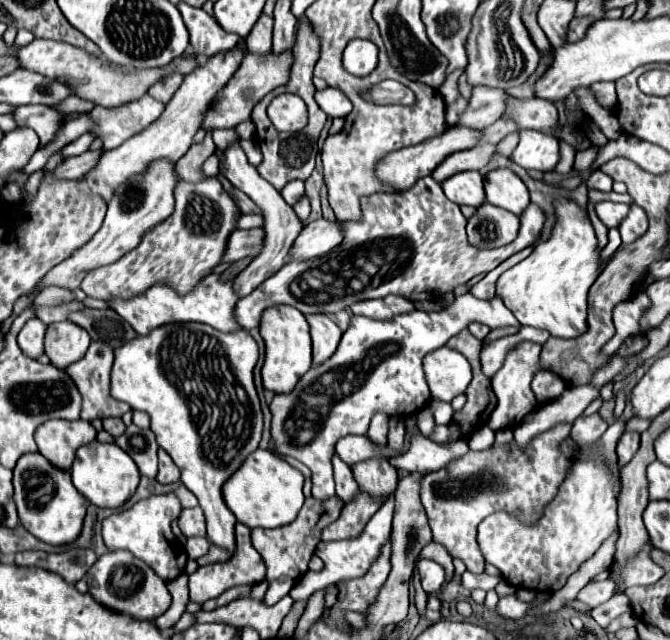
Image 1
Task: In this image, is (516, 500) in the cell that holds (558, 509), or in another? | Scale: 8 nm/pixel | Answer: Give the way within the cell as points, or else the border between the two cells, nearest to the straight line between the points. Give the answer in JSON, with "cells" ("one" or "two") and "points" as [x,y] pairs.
{"cells":"two","points":[[493,515],[494,513],[506,512],[519,519],[524,525],[528,526],[537,523],[548,503],[551,503],[552,499],[556,496],[563,482]]}

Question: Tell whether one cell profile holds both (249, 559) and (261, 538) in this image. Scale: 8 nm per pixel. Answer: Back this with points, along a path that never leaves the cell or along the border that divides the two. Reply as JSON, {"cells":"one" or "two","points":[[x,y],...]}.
{"cells":"two","points":[[251,530],[252,545],[254,546],[254,549],[256,549],[256,551],[262,556],[262,559],[264,560],[264,563],[267,567],[265,580]]}

